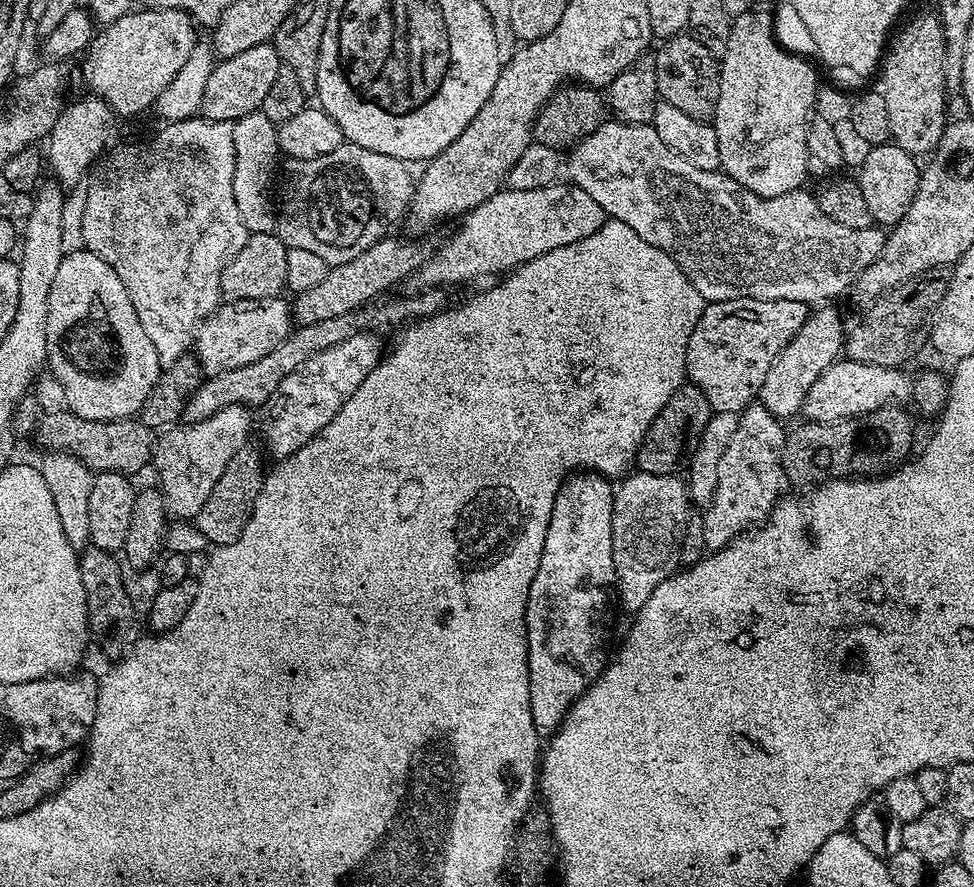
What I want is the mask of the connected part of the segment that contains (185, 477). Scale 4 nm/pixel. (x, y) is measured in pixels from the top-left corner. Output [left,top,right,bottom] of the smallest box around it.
[154,404,253,518]

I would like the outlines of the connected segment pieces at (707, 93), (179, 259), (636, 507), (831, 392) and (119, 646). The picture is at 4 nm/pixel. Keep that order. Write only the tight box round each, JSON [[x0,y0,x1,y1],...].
[[652,32,721,120],[82,118,250,366],[612,470,690,614],[803,358,948,424],[79,545,142,662]]

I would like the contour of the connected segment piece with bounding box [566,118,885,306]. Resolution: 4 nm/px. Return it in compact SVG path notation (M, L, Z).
M615 118L600 124L588 137L579 140L567 153L566 176L571 183L586 190L586 194L590 194L590 198L594 198L594 202L598 202L598 206L602 206L605 217L618 222L626 222L626 226L630 226L642 238L646 238L646 242L650 242L652 246L659 246L686 274L686 278L694 286L694 290L698 290L698 294L708 302L733 300L734 298L762 298L763 300L793 300L809 306L816 306L821 302L833 301L830 299L842 295L847 288L849 291L862 274L862 270L866 270L866 266L870 266L870 262L874 262L874 258L878 258L878 254L882 254L885 233L879 227L851 228L842 226L842 222L834 222L834 218L830 218L820 209L819 199L813 193L811 196L808 190L797 190L774 198L754 194L750 190L746 190L746 186L734 182L734 178L727 176L723 170L701 170L700 167L686 162L686 158L682 158L682 154L670 150L670 146L666 146L666 142L662 142L662 138L658 138L658 134L652 129L651 124L621 124Z

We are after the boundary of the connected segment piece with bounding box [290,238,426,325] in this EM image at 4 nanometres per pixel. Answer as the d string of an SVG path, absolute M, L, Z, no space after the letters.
M392 239L378 241L374 246L370 246L370 250L358 254L358 258L350 262L331 265L326 278L322 278L318 286L310 286L310 290L295 293L296 301L291 301L290 304L295 323L317 324L327 322L329 318L338 318L338 314L357 312L360 308L371 305L377 298L383 297L383 292L394 287L399 280L407 281L424 263L426 251L424 252L422 245L415 244L412 240Z

